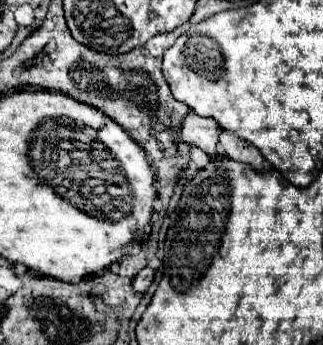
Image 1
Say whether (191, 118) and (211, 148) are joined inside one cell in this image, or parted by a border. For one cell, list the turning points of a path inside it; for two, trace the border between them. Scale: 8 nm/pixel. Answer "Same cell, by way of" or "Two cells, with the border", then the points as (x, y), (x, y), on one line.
Same cell, by way of (203, 135)

